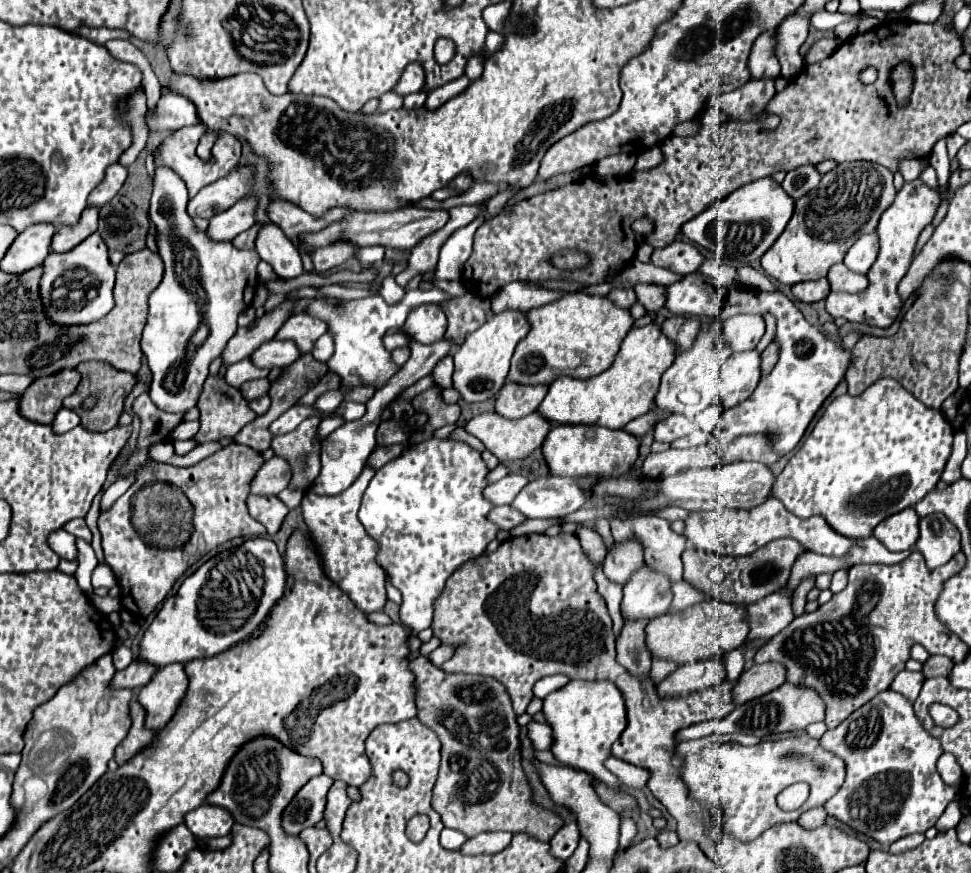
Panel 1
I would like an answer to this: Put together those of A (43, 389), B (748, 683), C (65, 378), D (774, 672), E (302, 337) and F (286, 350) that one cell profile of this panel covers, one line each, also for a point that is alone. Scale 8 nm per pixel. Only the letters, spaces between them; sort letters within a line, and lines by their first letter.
A C
B D
E
F

